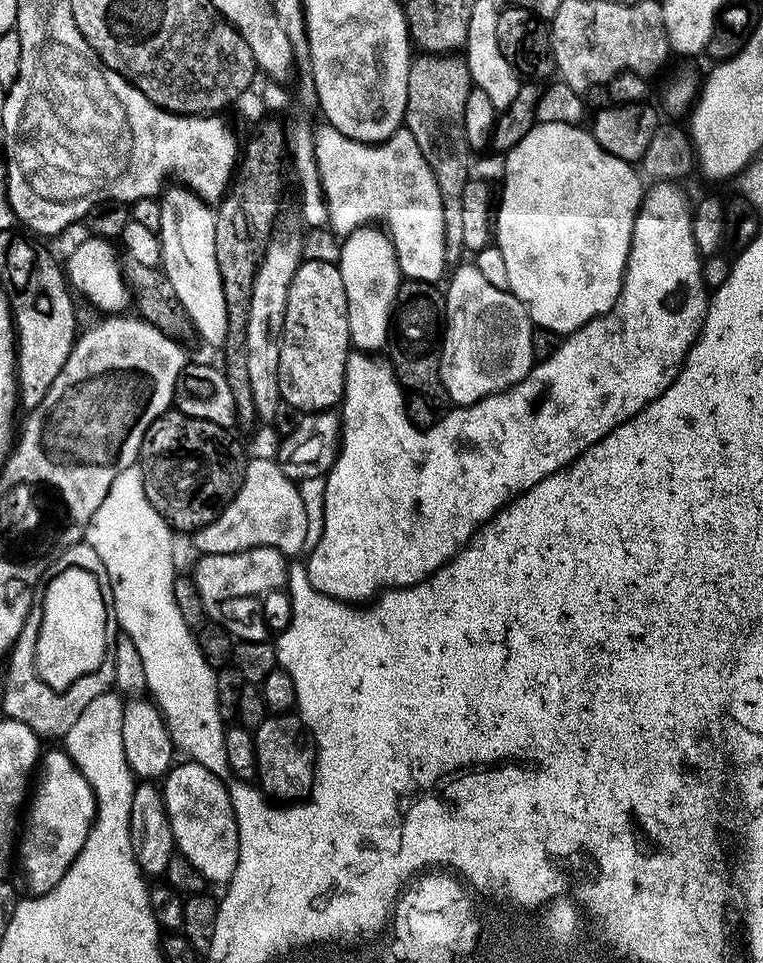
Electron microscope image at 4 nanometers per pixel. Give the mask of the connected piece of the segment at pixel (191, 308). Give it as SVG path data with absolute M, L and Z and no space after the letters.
M184 186L169 187L160 198L161 267L186 310L191 327L210 346L221 349L227 338L228 312L216 258L215 211Z

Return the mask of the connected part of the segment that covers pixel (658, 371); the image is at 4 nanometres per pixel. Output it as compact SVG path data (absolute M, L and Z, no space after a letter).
M660 182L655 186L657 188L652 188L649 192L647 189L642 200L642 207L636 214L628 265L624 271L624 285L620 296L616 299L616 305L603 316L596 317L589 324L583 324L576 332L565 335L556 352L541 359L529 372L528 377L518 381L513 388L508 388L505 392L495 392L492 396L482 398L477 404L453 407L451 409L453 412L446 413L437 424L430 425L425 432L419 432L412 425L411 418L404 413L406 392L400 381L397 380L391 363L387 359L375 360L378 359L375 355L363 351L349 351L344 375L342 435L339 452L324 482L326 486L324 533L316 548L307 553L308 560L306 559L308 580L319 592L331 596L333 600L356 606L361 602L371 601L373 597L385 590L409 588L411 584L419 584L421 580L428 579L429 576L433 576L437 570L444 567L461 548L465 547L509 500L522 496L526 490L530 490L547 476L553 476L560 468L567 468L587 448L594 446L602 438L606 438L606 434L614 431L619 424L625 424L627 420L637 416L651 400L659 398L671 386L672 381L676 379L677 371L684 367L684 362L688 359L692 343L700 334L700 328L704 324L704 315L708 312L710 292L709 289L704 289L704 276L700 273L702 255L692 236L693 213L690 211L690 204L688 206L684 201L684 196L675 188L677 186L675 183Z

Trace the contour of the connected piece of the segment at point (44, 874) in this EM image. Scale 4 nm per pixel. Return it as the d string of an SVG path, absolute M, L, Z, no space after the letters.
M64 750L46 753L44 762L42 758L42 767L39 769L38 779L35 781L30 803L26 808L28 825L25 828L23 825L22 839L18 844L18 864L24 867L24 880L28 883L29 893L32 896L44 896L50 890L54 890L54 886L58 886L58 882L62 882L66 870L70 870L70 866L78 858L92 825L98 819L96 804L98 805L98 797L92 791L90 782L80 773L78 766L71 760L68 753Z

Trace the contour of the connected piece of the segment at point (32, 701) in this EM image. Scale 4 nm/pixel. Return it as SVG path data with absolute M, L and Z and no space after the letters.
M36 662L30 664L34 667L30 674L5 677L2 708L8 717L24 724L40 736L63 738L94 698L109 693L115 687L115 671L106 662L97 671L83 675L78 682L62 692L46 686L36 675Z

